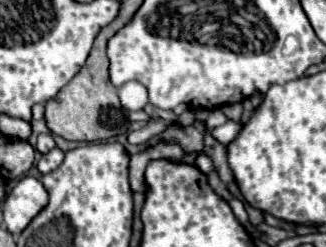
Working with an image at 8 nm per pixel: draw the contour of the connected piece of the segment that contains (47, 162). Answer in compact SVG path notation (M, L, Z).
M53 148L53 150L49 150L47 154L43 154L41 156L41 160L37 162L37 170L41 172L41 174L47 174L47 172L51 172L51 170L55 170L61 162L63 162L63 150L59 150L59 148Z

